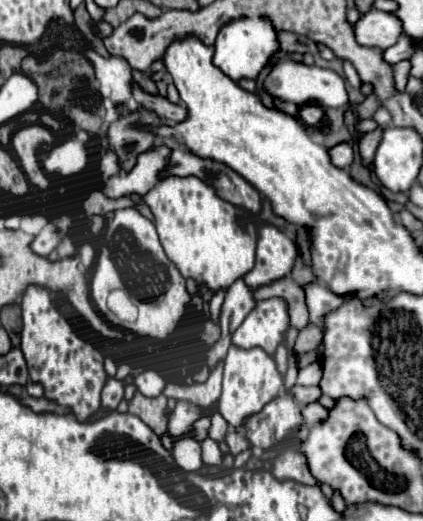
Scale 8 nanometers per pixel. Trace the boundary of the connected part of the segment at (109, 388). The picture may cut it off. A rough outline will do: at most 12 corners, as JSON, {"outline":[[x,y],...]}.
{"outline":[[108,378],[102,408],[116,410],[124,398],[124,382]]}

